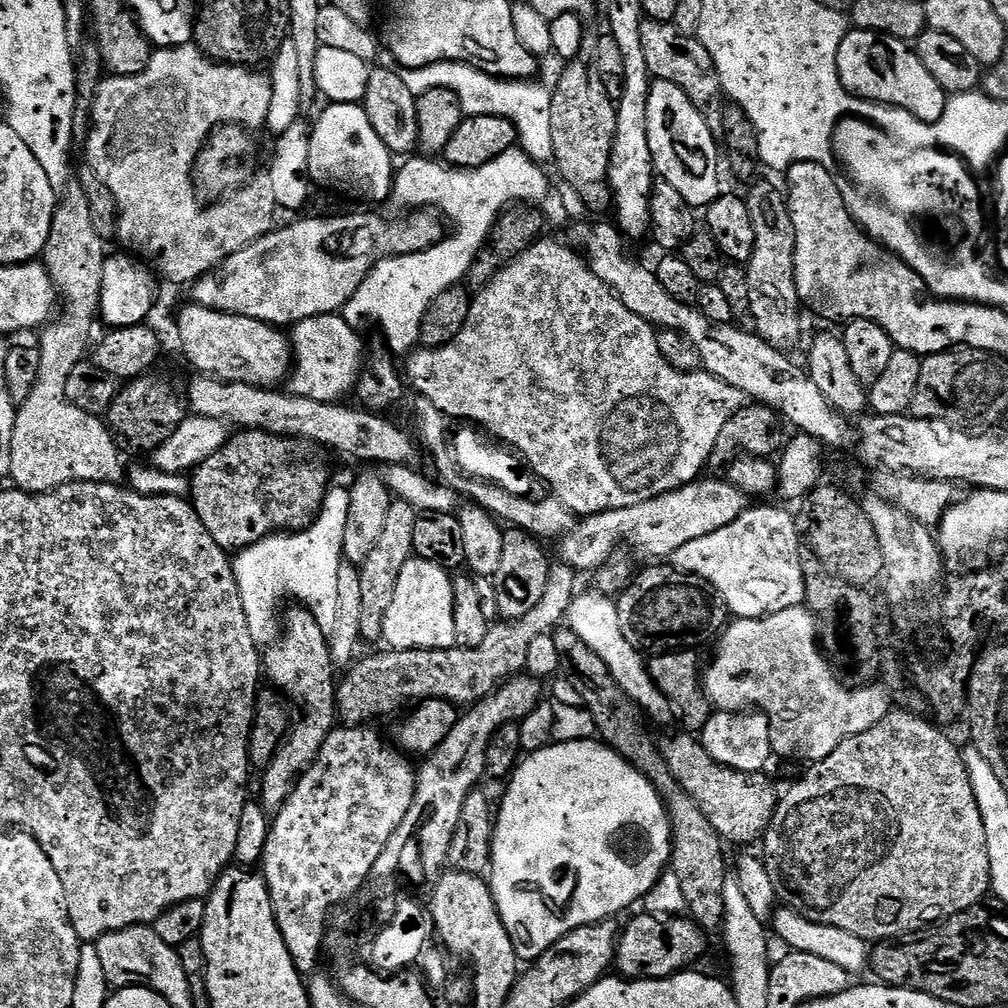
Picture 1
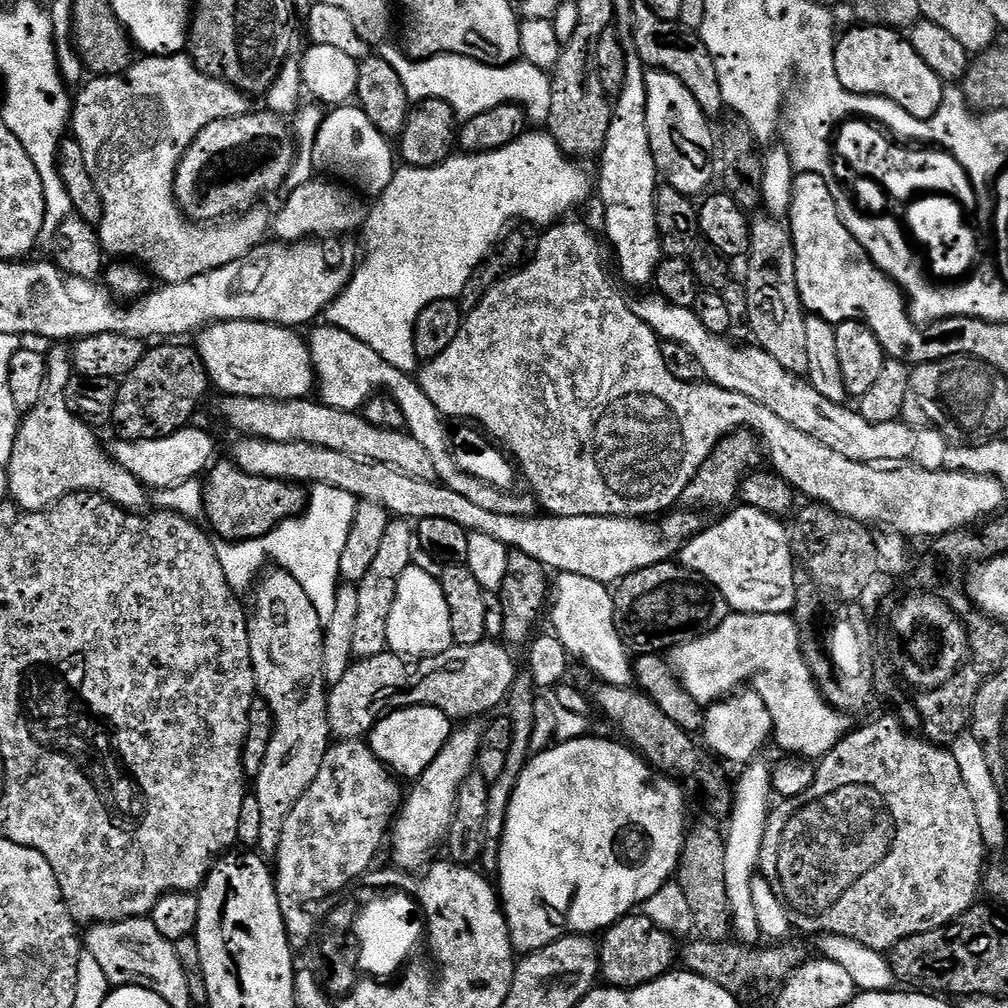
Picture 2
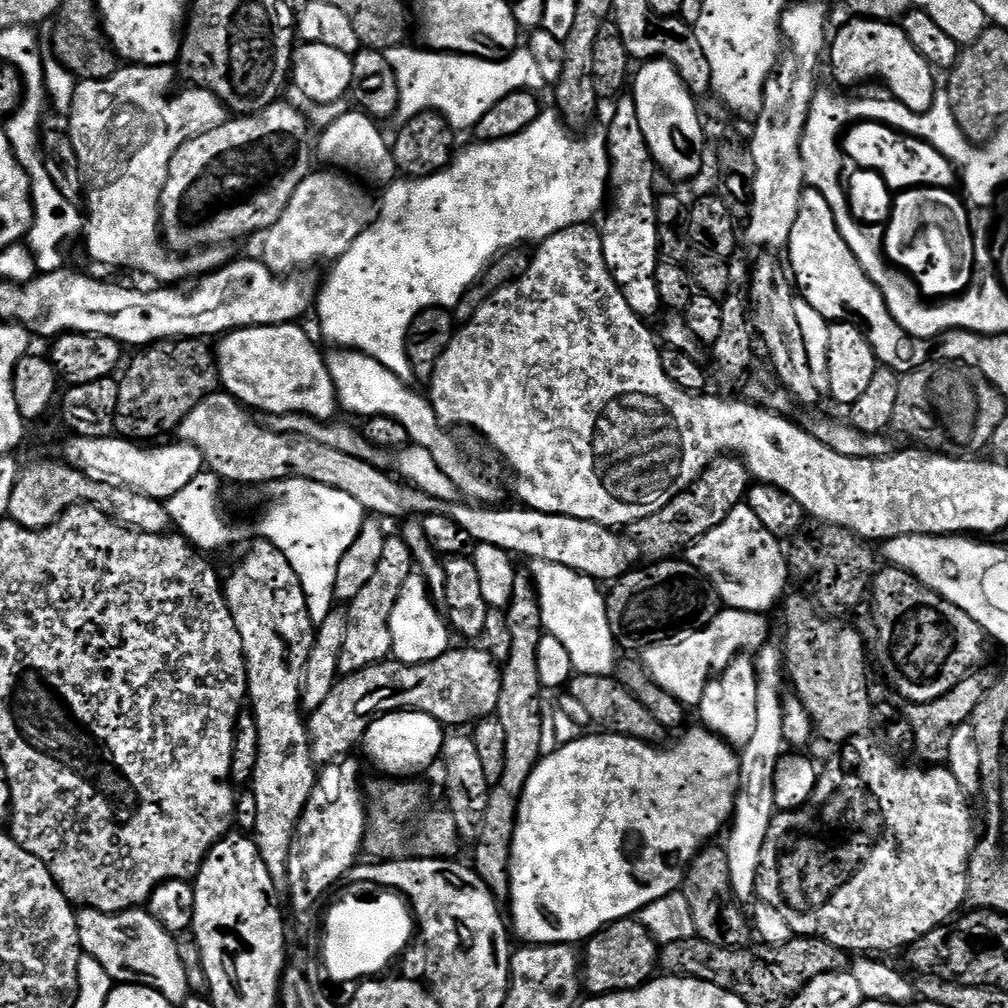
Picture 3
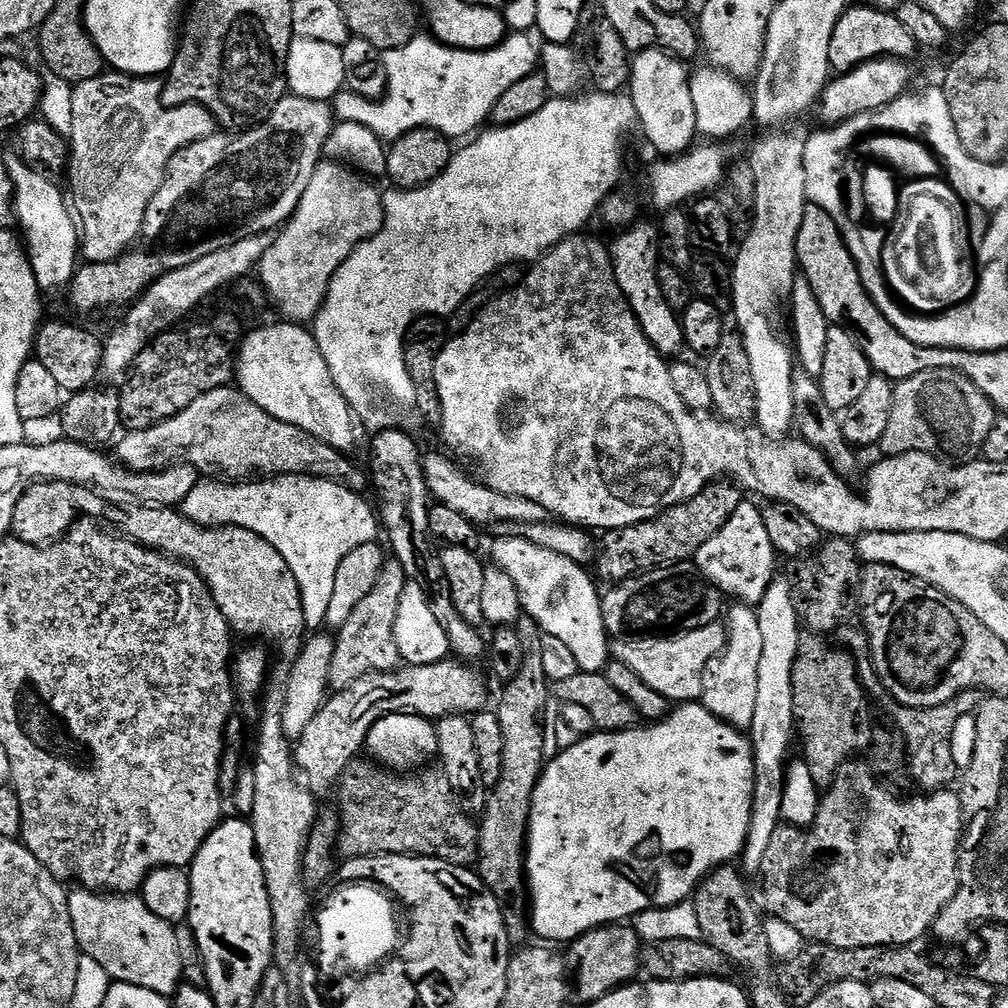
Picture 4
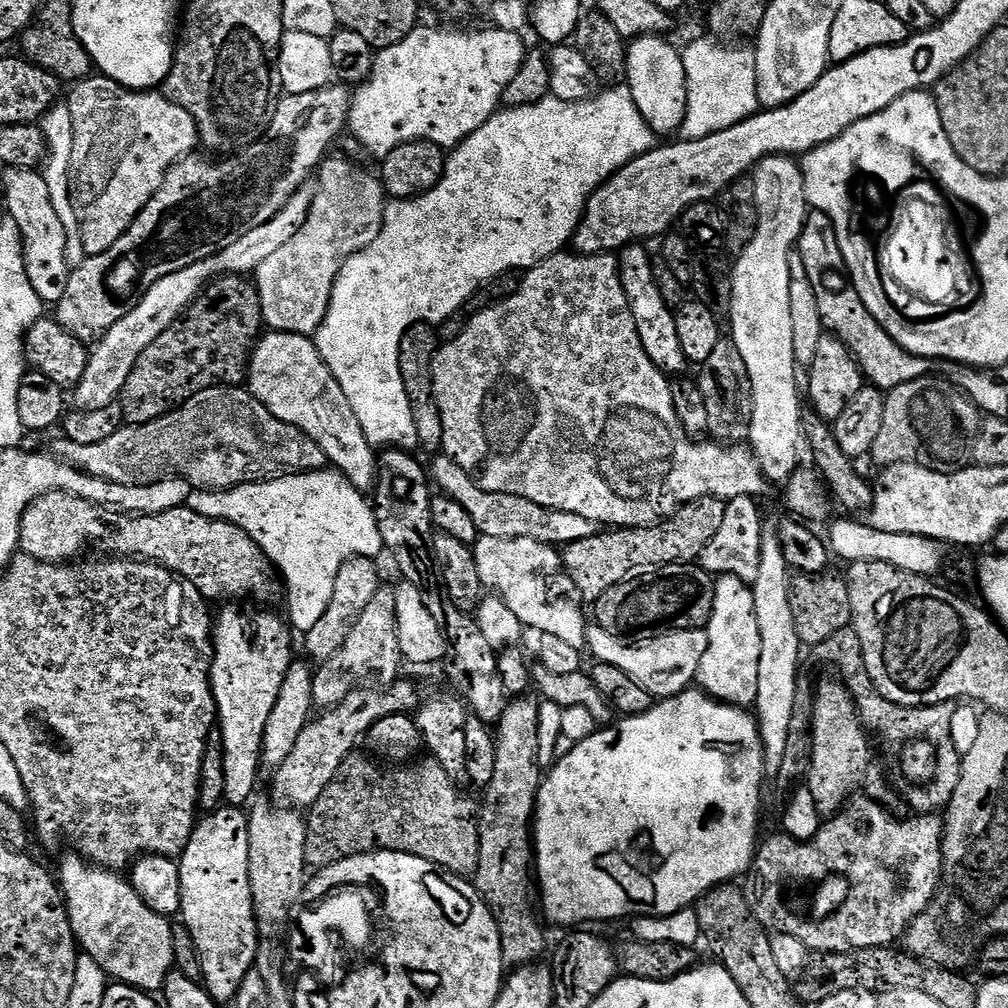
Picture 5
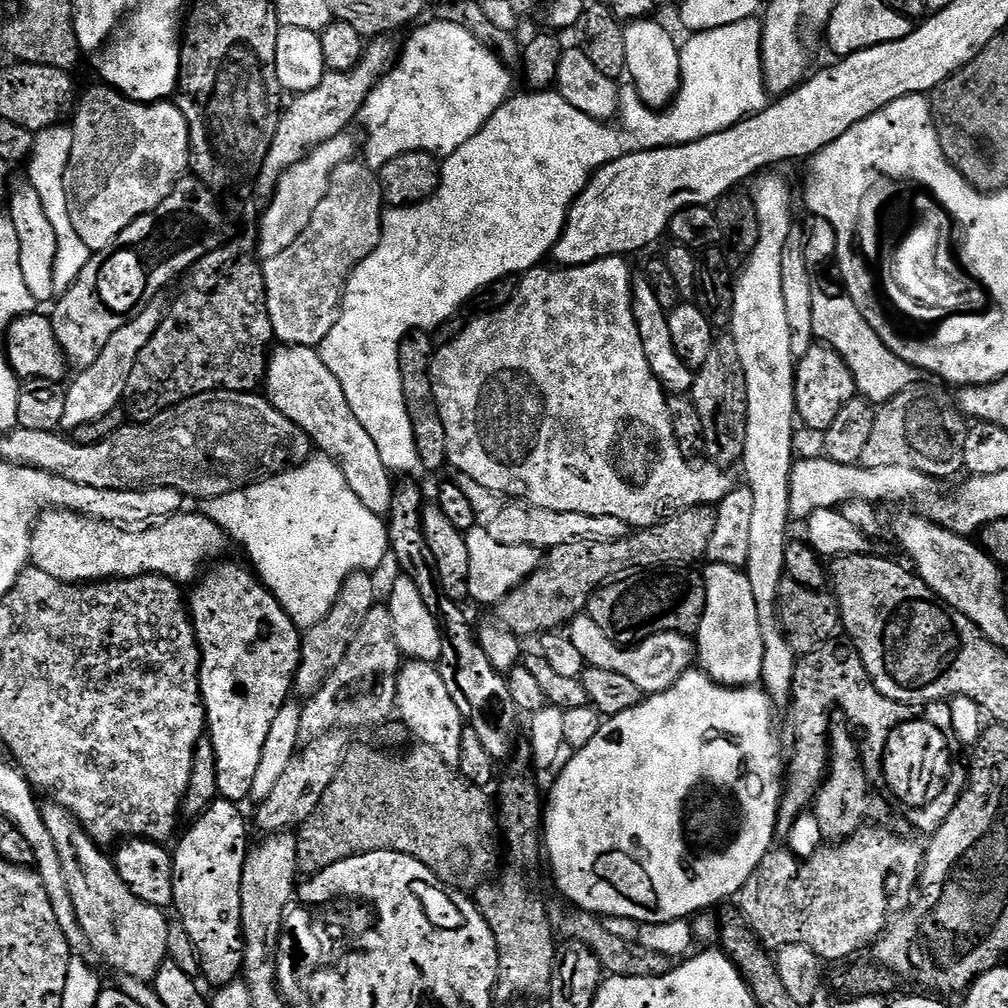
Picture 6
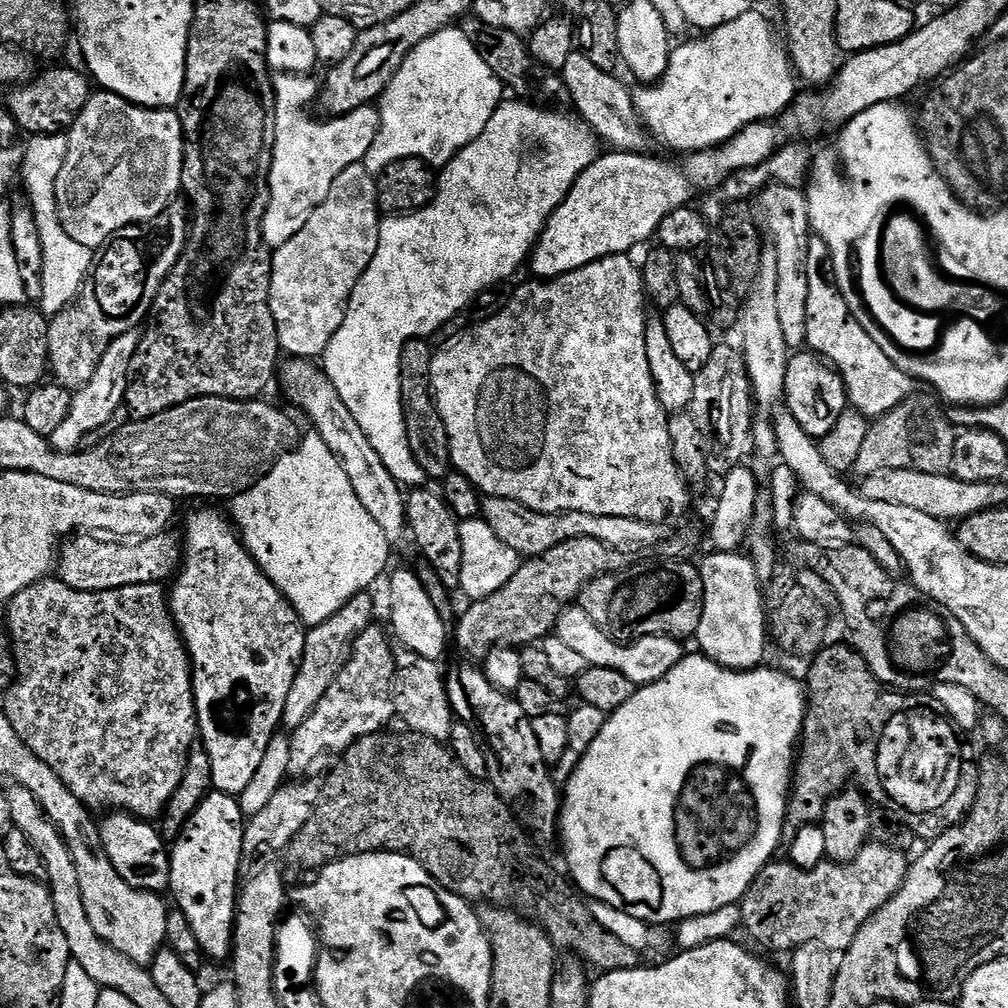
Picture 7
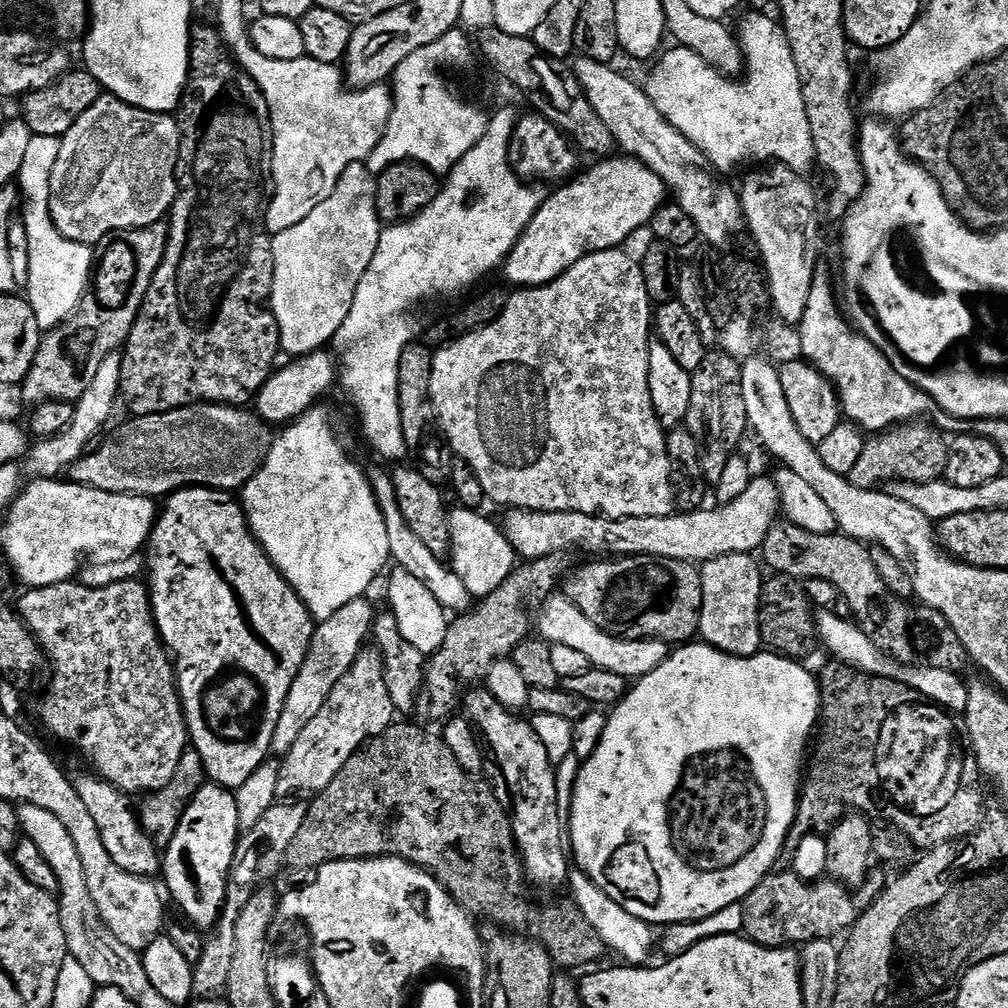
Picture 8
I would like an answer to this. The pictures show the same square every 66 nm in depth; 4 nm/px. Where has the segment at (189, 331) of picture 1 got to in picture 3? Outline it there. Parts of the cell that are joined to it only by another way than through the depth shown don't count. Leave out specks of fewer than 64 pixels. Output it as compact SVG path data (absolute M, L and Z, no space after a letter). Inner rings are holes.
M299 323L275 324L274 326L258 326L257 328L235 328L227 333L215 345L216 365L220 371L220 383L223 391L229 392L235 400L239 400L245 408L257 410L271 416L282 414L298 414L313 416L316 420L331 421L338 412L336 387L330 378L328 361L316 349L316 344L300 329Z

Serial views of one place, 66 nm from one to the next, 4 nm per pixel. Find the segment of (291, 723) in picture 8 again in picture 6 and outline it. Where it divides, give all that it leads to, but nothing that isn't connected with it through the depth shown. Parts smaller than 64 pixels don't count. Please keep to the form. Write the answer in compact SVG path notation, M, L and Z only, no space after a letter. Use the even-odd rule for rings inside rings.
M367 572L350 574L346 582L342 582L342 590L338 590L338 598L326 614L326 618L322 618L322 622L303 633L300 641L300 665L294 681L295 691L301 692L301 697L313 696L326 682L326 678L330 678L334 666L338 666L338 662L346 658L346 650L350 642L354 642L354 634L362 630L366 614L370 614L370 610L378 603L376 584L372 578Z

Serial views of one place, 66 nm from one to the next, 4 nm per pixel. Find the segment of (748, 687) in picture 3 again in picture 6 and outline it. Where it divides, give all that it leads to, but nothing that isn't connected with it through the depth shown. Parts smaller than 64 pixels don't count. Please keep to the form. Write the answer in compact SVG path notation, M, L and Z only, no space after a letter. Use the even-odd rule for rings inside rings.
M726 564L707 565L702 575L706 586L706 610L702 614L700 627L694 633L694 656L698 661L699 671L712 677L717 684L725 686L756 686L761 683L762 658L764 643L762 642L762 626L758 622L758 606L754 602L754 589L750 586L747 571Z

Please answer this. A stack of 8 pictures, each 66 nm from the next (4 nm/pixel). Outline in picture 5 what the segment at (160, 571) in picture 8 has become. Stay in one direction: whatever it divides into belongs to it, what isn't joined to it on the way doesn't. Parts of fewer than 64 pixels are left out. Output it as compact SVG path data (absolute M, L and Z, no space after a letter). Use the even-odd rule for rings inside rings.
M224 607L228 608L218 612L212 629L210 675L218 713L218 739L224 750L224 798L229 805L244 806L253 799L256 775L262 769L264 731L266 722L270 722L270 710L274 710L278 690L282 690L282 682L286 682L286 674L294 662L294 632L283 615L252 612L247 616L240 609L243 607Z

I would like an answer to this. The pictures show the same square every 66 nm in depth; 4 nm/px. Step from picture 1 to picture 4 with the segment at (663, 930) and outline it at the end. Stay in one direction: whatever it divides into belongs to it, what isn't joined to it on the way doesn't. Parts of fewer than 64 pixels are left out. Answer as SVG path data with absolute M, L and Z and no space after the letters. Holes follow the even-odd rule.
M627 923L603 924L600 928L592 928L571 941L567 948L566 971L569 977L574 978L575 999L577 996L584 1006L591 1006L608 992L633 983L641 975L642 941L635 927Z

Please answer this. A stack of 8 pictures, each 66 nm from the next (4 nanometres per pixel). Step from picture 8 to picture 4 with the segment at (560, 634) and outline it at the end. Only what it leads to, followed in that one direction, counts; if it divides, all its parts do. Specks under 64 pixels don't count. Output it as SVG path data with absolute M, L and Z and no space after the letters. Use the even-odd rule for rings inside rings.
M717 622L689 632L628 638L623 642L613 643L610 652L617 661L634 670L646 686L650 686L650 689L657 691L669 702L696 702L704 694L704 668L724 649L725 643L725 625Z

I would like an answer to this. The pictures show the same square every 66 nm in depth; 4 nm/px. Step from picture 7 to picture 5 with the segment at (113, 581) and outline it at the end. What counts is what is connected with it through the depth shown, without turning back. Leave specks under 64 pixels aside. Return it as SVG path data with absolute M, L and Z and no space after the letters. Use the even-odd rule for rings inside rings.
M47 492L30 505L26 514L22 514L19 551L25 556L45 560L47 564L63 564L75 561L87 544L97 544L108 551L105 553L115 554L120 558L139 558L169 568L192 583L212 602L224 599L228 599L224 600L228 602L244 602L240 600L246 599L247 596L252 600L272 600L276 596L278 573L258 546L258 542L254 542L254 538L250 538L246 530L225 520L206 518L187 506L149 516L117 514L107 506L91 504L86 498L76 496L72 492Z

